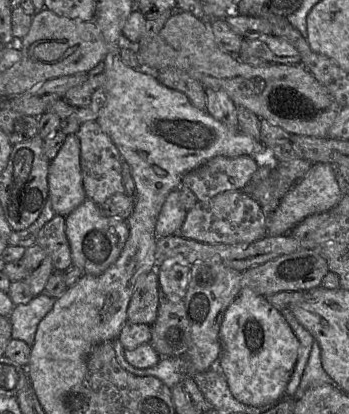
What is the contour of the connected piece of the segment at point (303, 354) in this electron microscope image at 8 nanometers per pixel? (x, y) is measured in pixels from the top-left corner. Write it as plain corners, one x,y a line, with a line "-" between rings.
284,308
280,312
299,341
297,362
285,390
285,394
289,394
290,397
294,397
307,365
312,344
315,340
311,333
298,322
290,308

